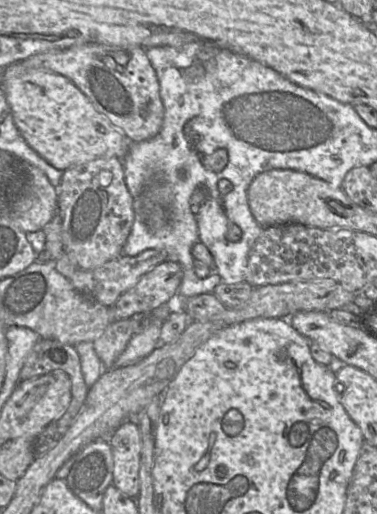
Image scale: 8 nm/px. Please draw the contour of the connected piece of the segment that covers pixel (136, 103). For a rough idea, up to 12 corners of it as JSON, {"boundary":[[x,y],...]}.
{"boundary":[[87,43],[20,62],[69,78],[131,142],[160,131],[146,49]]}

